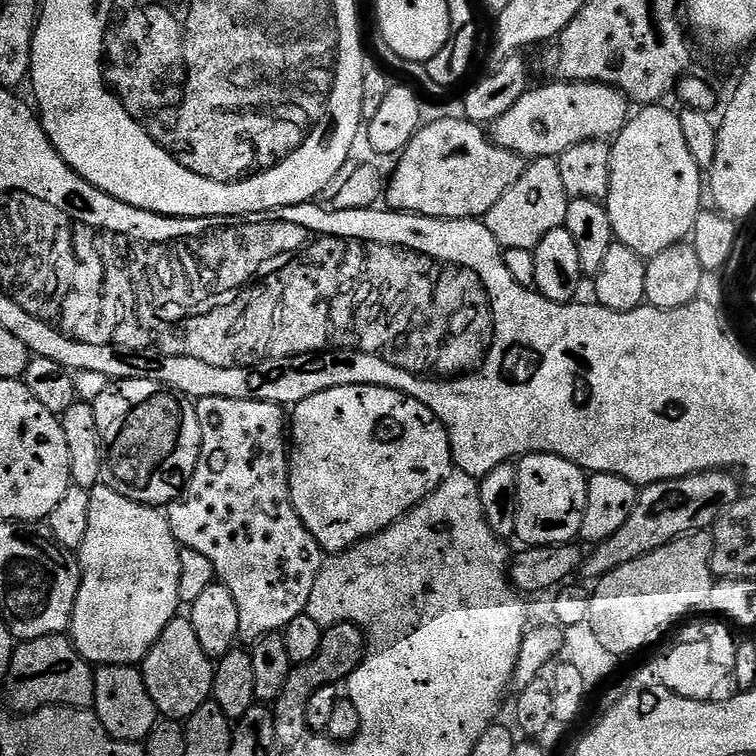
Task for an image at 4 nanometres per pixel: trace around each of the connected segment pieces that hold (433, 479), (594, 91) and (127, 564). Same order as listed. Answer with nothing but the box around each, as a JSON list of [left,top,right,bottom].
[[288,384,453,554],[490,80,630,158],[70,482,182,666]]

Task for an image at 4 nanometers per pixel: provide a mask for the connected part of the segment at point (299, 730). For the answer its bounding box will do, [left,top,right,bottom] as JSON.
[272,624,364,750]

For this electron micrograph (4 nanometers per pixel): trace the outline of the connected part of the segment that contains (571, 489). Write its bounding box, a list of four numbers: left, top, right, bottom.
[515,452,588,548]

